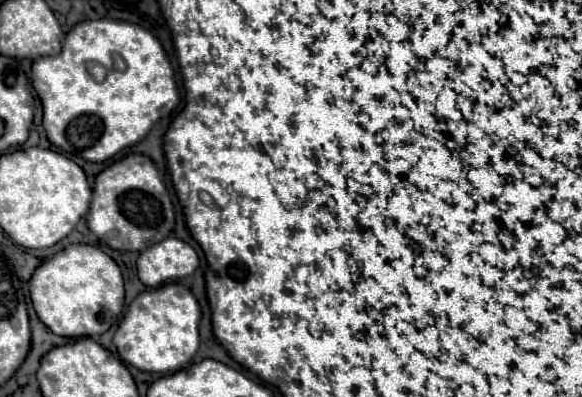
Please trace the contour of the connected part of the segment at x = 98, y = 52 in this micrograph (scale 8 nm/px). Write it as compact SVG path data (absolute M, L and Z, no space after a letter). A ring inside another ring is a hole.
M109 18L75 24L71 32L67 32L63 48L57 56L43 56L33 62L31 82L43 104L43 128L49 142L59 146L63 152L77 154L89 162L105 162L123 148L141 142L151 126L180 102L174 71L163 52L161 42L139 24ZM113 54L119 54L125 62L123 78L105 78L103 82L93 80L93 76L89 76L87 62L97 62L109 70L113 68Z

